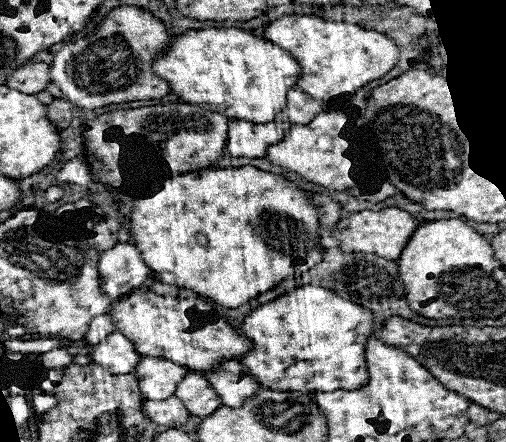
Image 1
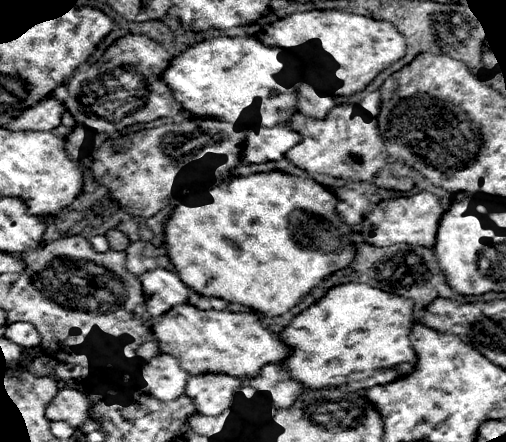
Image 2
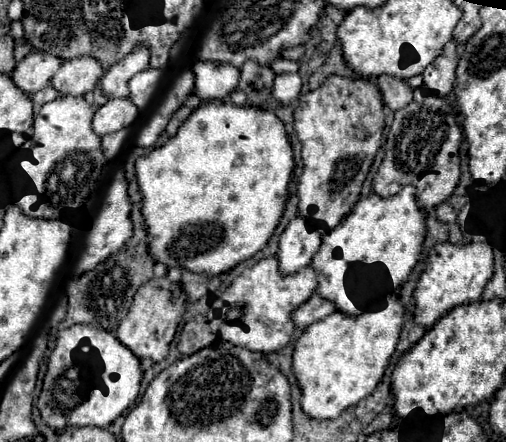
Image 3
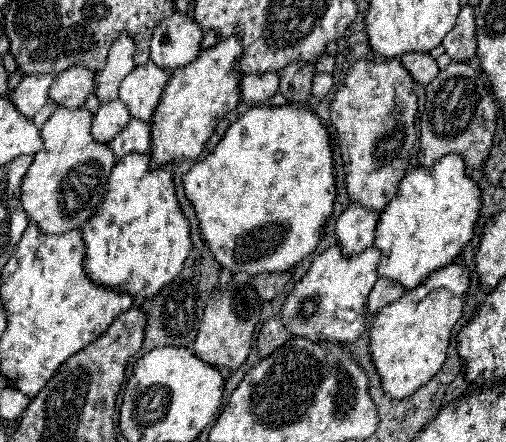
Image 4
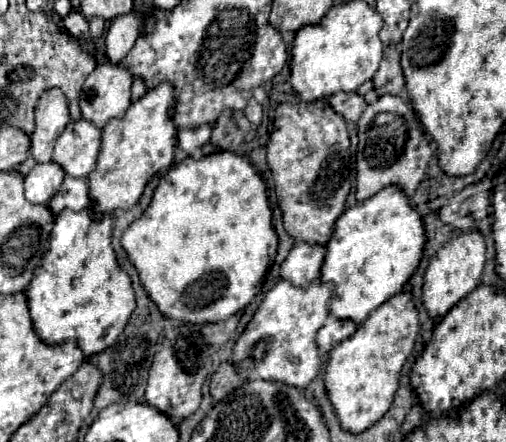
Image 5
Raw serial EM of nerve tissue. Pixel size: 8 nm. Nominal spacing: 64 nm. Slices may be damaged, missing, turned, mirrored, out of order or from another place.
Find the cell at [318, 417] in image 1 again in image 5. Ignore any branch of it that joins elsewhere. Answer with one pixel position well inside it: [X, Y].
[3, 250]

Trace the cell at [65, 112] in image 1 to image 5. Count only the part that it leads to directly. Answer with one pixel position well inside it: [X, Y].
[350, 106]

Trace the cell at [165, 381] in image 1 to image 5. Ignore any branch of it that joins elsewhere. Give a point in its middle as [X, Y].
[76, 151]

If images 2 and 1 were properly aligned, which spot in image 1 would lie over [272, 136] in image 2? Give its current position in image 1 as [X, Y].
[249, 129]

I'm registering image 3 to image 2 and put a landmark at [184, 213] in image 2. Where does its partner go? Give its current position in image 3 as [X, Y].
[276, 145]

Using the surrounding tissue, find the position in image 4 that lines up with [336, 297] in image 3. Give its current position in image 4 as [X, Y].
[395, 282]

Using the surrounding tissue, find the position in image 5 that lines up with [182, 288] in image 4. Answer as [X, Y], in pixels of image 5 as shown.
[126, 347]

